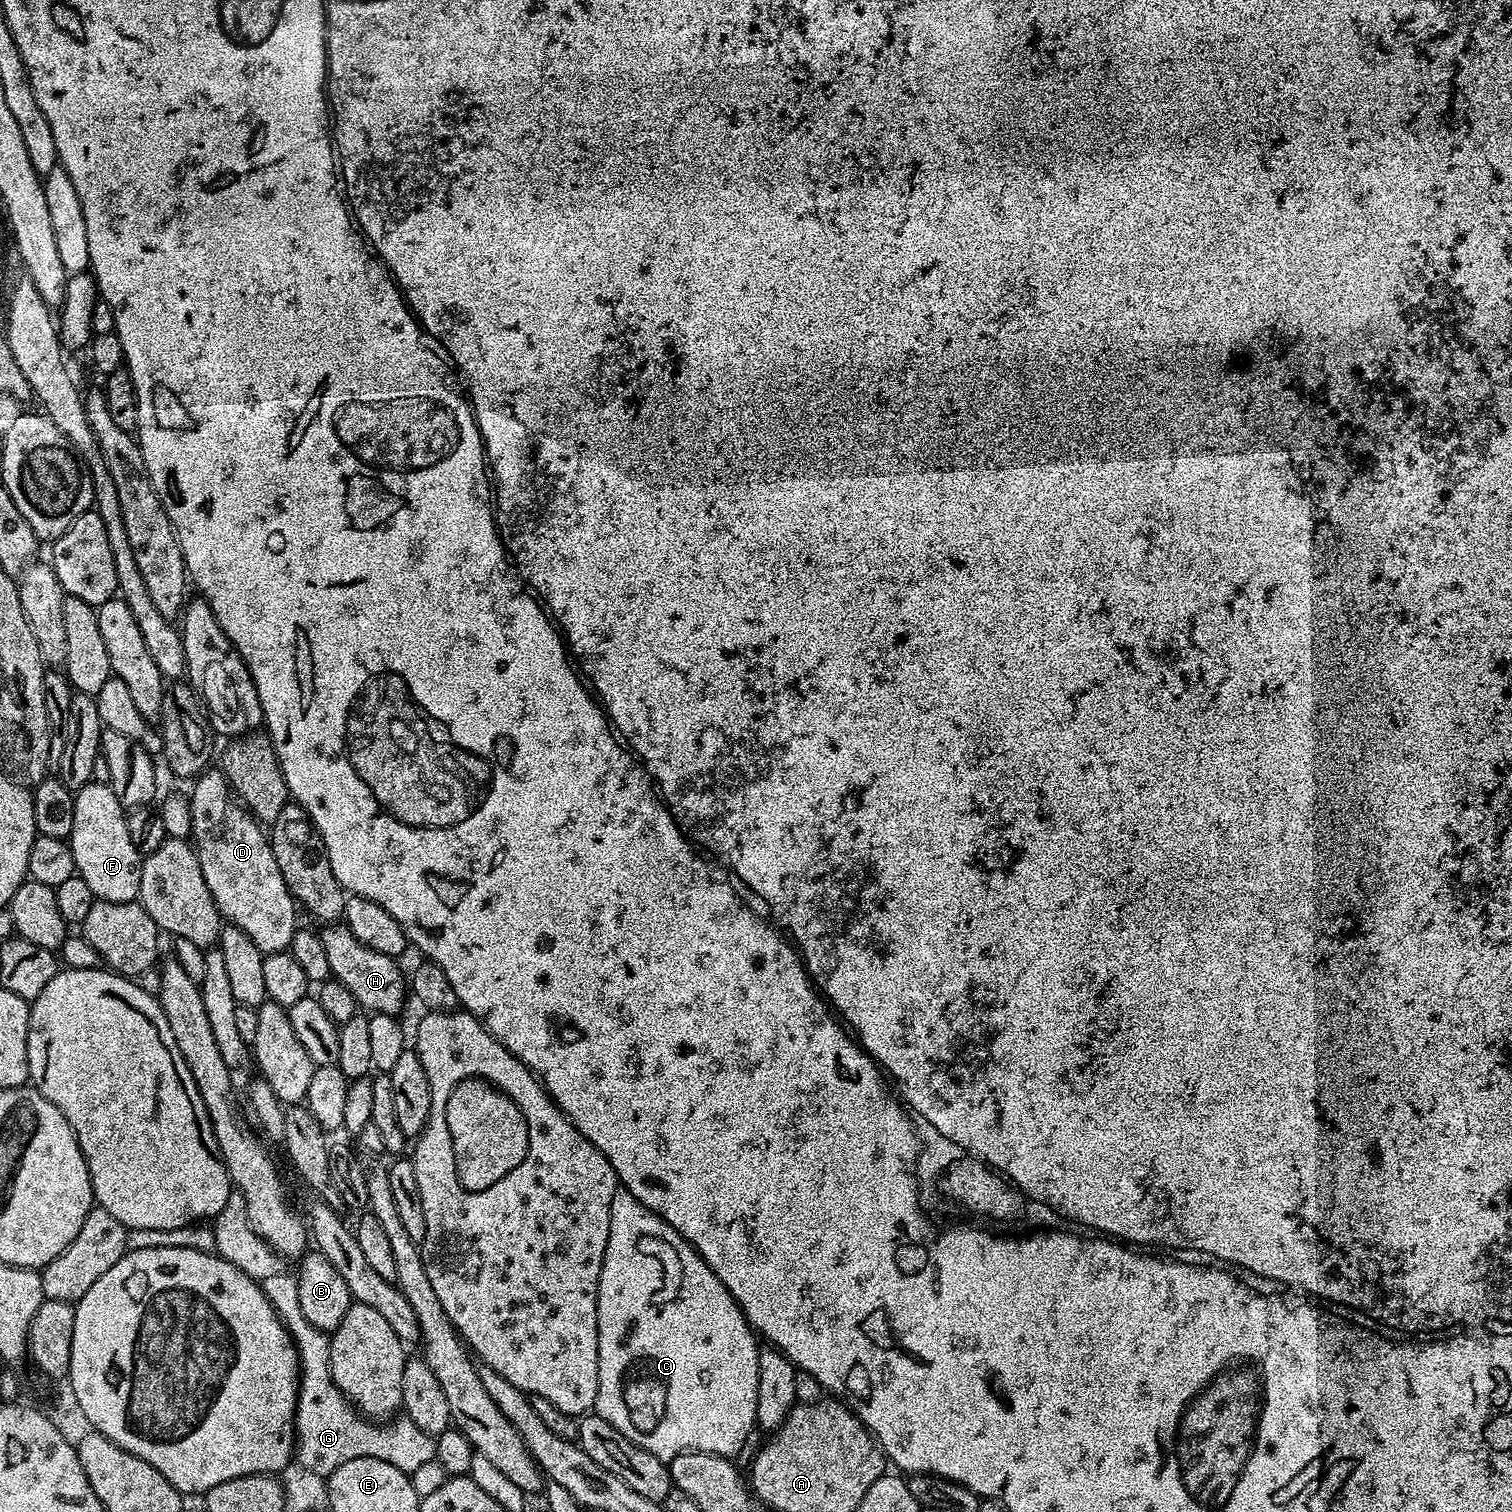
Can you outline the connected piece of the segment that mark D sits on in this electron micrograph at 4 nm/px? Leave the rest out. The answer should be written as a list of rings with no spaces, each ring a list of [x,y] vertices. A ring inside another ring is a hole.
[[[205,769],[193,786],[192,794],[188,796],[190,836],[203,877],[221,917],[250,934],[251,941],[265,954],[289,949],[298,928],[298,906],[278,870],[267,833],[259,821],[234,799],[221,769]]]

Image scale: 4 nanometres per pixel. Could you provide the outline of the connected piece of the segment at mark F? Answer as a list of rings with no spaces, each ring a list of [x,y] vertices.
[[[94,784],[75,789],[74,824],[70,843],[76,871],[90,886],[93,897],[106,902],[133,902],[140,895],[142,854],[130,842],[126,810],[109,784]]]

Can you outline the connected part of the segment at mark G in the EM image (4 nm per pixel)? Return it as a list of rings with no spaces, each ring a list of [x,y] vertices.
[[[291,1271],[271,1275],[262,1281],[270,1306],[278,1314],[284,1329],[292,1335],[300,1359],[300,1399],[296,1401],[295,1463],[327,1478],[342,1462],[353,1458],[382,1458],[398,1470],[414,1473],[421,1465],[436,1459],[436,1441],[427,1436],[414,1422],[406,1418],[392,1418],[387,1422],[373,1422],[361,1416],[352,1403],[342,1395],[330,1374],[330,1336],[310,1326],[302,1305],[298,1302],[298,1282]]]

